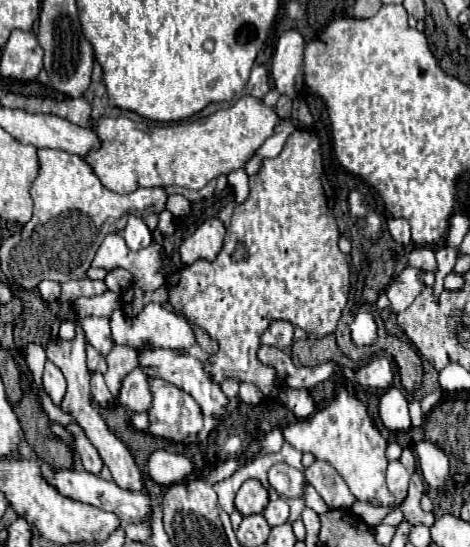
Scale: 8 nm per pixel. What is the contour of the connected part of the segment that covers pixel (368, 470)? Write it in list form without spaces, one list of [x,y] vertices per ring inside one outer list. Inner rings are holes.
[[[344,385],[338,387],[336,397],[330,401],[330,405],[312,413],[308,419],[284,427],[284,439],[298,451],[312,453],[316,459],[330,463],[358,501],[368,501],[372,505],[396,505],[384,481],[388,467],[386,439],[376,429],[366,405],[350,395]]]

